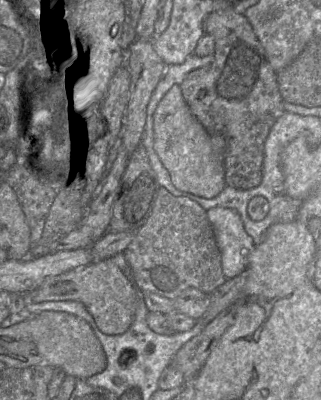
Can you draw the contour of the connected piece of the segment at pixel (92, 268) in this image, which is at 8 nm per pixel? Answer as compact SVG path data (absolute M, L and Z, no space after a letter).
M115 258L93 261L82 268L48 277L37 289L26 294L34 303L65 300L83 303L98 329L107 335L120 335L129 329L140 297L129 274L120 267Z

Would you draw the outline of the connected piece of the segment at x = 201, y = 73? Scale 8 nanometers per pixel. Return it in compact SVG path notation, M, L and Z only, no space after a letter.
M234 4L209 14L204 21L204 31L215 40L213 61L188 73L180 84L182 95L203 127L226 140L223 160L226 186L252 189L262 181L266 138L277 119L286 112L277 73L250 22L235 10Z

